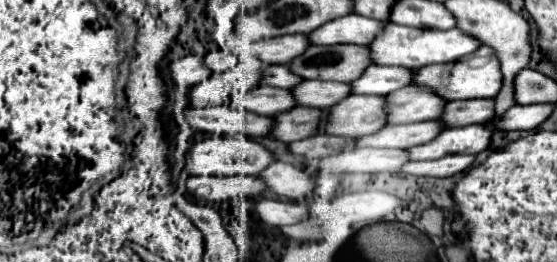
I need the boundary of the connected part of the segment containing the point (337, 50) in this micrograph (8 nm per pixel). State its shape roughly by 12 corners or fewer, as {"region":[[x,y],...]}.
{"region":[[313,45],[287,63],[301,79],[349,83],[369,67],[365,45]]}

